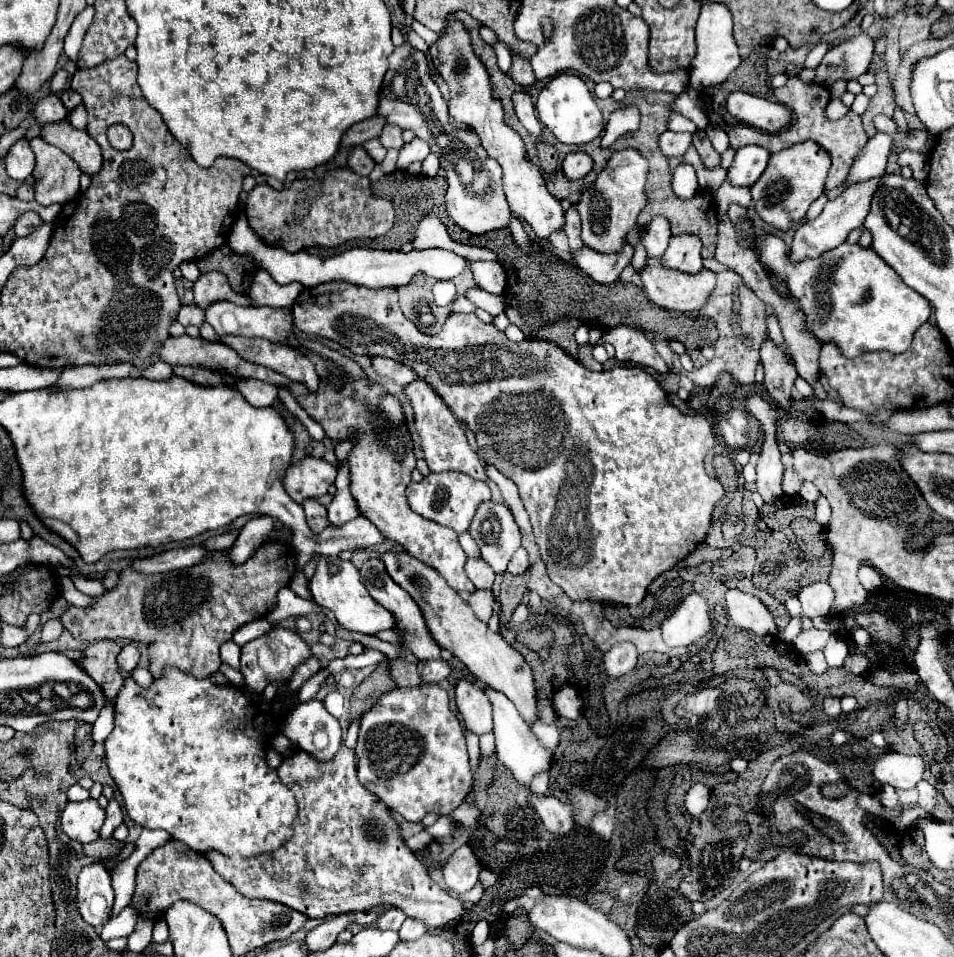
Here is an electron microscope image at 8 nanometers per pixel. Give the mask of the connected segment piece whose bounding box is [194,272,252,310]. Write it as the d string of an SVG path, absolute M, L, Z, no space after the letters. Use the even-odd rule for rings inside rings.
M206 272L202 274L196 282L194 282L194 296L196 296L196 306L200 306L202 310L208 308L214 302L222 302L222 300L230 300L234 304L240 306L251 306L251 300L245 295L236 294L226 276L222 276L222 272Z

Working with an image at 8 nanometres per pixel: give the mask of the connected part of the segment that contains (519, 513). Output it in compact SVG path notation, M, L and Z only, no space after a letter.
M484 462L484 464L486 464L486 474L488 474L488 478L490 478L492 482L496 482L498 488L502 490L502 496L504 496L506 504L510 506L510 510L512 510L512 514L514 514L514 518L516 518L516 524L520 526L522 534L528 534L528 536L530 536L530 534L532 534L532 526L530 526L528 514L526 514L526 510L524 510L524 506L522 506L522 500L520 500L520 496L518 496L516 484L514 484L510 478L506 478L502 472L498 472L492 464L488 464L488 462Z

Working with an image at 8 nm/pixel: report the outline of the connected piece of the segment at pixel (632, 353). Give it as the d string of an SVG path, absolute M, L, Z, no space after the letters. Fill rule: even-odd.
M616 326L604 332L604 342L610 342L616 348L616 358L620 362L636 362L648 368L654 368L660 374L670 372L666 362L660 358L660 354L654 350L654 344L650 338L646 338L642 332Z

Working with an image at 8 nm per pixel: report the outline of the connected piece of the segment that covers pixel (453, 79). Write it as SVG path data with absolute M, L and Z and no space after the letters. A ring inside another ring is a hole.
M454 20L450 26L444 28L444 36L438 38L430 46L430 56L438 72L442 74L444 82L450 86L450 116L468 128L474 128L474 132L480 136L484 150L490 158L498 160L498 164L504 170L504 194L506 200L514 212L516 218L522 218L530 224L534 234L542 240L550 240L550 236L564 228L564 208L560 202L546 190L546 182L542 178L542 172L530 162L526 156L526 148L522 138L504 124L504 110L500 100L492 98L490 78L486 74L486 68L482 68L480 58L474 54L470 44L470 34L464 30L462 22Z

